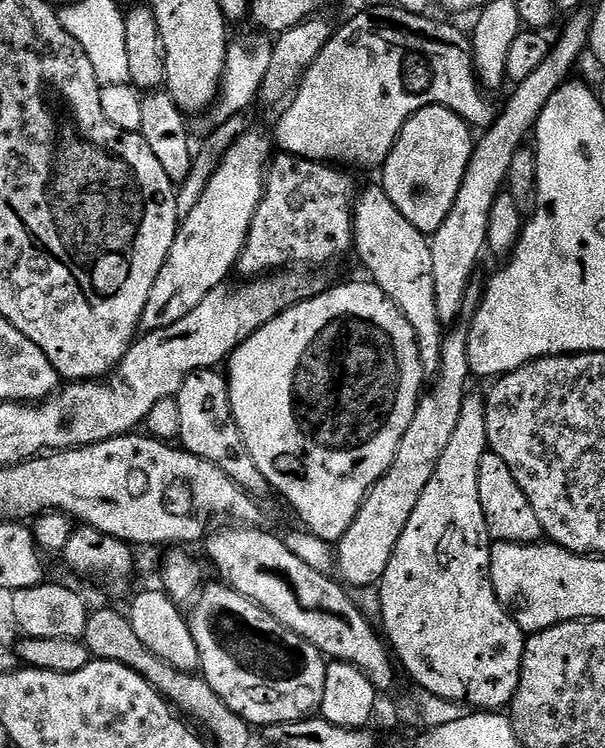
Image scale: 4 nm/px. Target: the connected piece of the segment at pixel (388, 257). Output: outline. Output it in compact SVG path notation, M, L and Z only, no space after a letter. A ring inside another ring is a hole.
M379 183L361 191L352 209L352 239L355 255L360 255L371 283L377 284L402 310L406 322L414 326L414 338L418 342L420 361L425 377L435 377L440 368L440 341L444 339L445 325L438 318L438 306L434 303L434 266L430 259L430 240L414 225L406 222L390 202L386 190Z

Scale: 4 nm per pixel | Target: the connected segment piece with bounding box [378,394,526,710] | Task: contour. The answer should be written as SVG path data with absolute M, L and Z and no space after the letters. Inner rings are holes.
M469 394L462 402L462 414L458 414L458 426L454 426L454 434L450 437L450 443L446 446L442 458L438 458L438 466L434 466L434 474L431 476L426 490L422 490L422 498L418 498L418 506L414 506L414 514L410 514L410 522L406 522L406 530L402 530L402 538L398 538L398 546L394 546L394 554L390 554L390 566L386 566L386 574L380 579L378 585L380 593L378 620L379 623L384 623L383 635L394 653L399 667L403 671L405 668L420 683L417 685L423 691L434 694L438 698L453 700L455 704L465 705L472 710L504 710L511 705L518 690L526 639L526 633L518 627L511 612L500 603L500 597L496 595L490 578L490 558L494 541L492 535L488 533L486 514L482 514L482 498L478 498L478 466L482 466L482 458L488 451L490 449L486 434L486 403L481 397L479 400L475 394Z

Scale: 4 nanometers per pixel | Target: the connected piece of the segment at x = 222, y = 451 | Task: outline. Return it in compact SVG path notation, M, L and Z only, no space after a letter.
M207 368L186 377L176 392L174 399L178 402L178 411L182 421L179 443L184 451L218 466L222 474L226 474L244 492L253 498L269 495L266 474L258 470L250 450L246 450L246 442L242 442L242 434L238 430L238 422L234 422L234 414L230 406L228 381L219 371Z

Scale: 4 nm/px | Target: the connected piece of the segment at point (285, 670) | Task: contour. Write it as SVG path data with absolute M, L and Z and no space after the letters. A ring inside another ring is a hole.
M223 582L215 583L205 583L200 589L200 597L192 605L188 616L194 642L198 642L200 672L205 682L211 686L214 694L218 694L218 698L222 698L222 702L226 702L226 706L230 706L230 710L234 710L234 714L253 726L281 724L311 717L320 707L326 686L325 657L320 655L313 644L262 610L262 606L238 594Z

